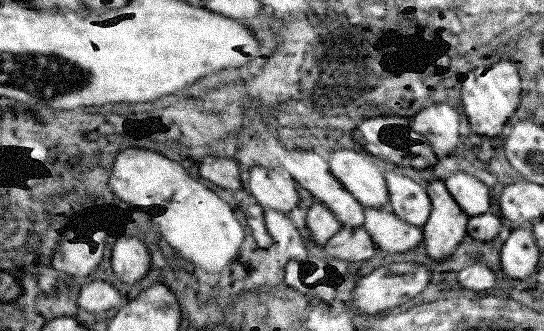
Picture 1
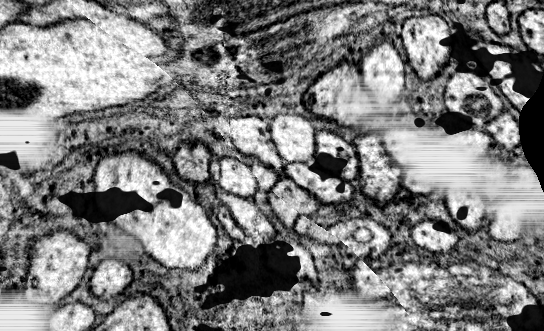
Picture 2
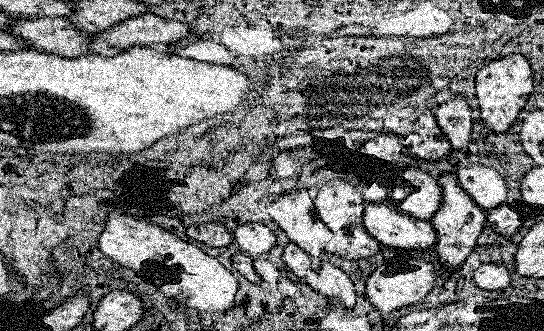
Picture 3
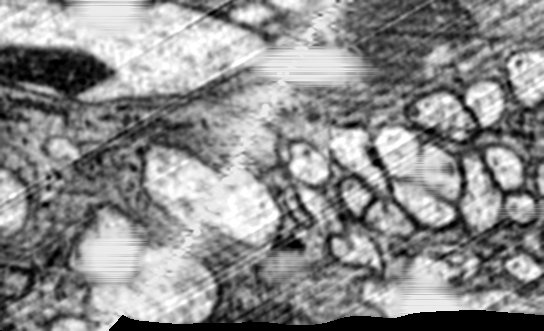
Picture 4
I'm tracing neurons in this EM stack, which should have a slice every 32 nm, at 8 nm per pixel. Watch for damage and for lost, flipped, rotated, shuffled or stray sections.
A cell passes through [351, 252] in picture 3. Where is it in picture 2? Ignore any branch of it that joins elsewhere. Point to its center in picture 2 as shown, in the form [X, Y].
[296, 200]

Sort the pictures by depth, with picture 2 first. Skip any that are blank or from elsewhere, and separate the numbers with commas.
2, 4, 1, 3

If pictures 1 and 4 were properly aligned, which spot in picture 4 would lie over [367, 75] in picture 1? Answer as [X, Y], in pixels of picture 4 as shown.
[411, 53]

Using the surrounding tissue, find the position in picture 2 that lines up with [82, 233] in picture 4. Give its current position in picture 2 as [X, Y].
[37, 267]

